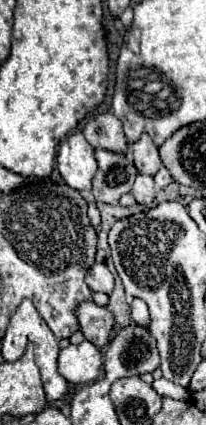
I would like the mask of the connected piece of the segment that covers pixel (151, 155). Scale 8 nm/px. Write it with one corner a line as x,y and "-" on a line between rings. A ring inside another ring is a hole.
142,134
140,140
132,144
132,150
134,150
134,166
138,168
138,172
154,176
162,166
162,160
158,156
158,146
152,142
152,138
148,134

